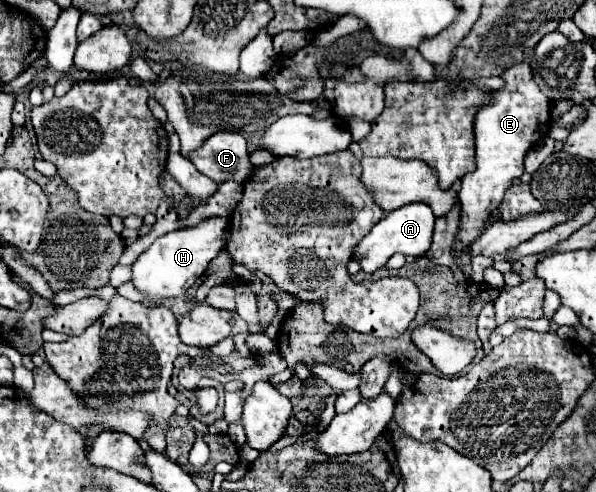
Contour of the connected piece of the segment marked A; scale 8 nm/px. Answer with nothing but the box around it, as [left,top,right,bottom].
[353,203,435,273]

